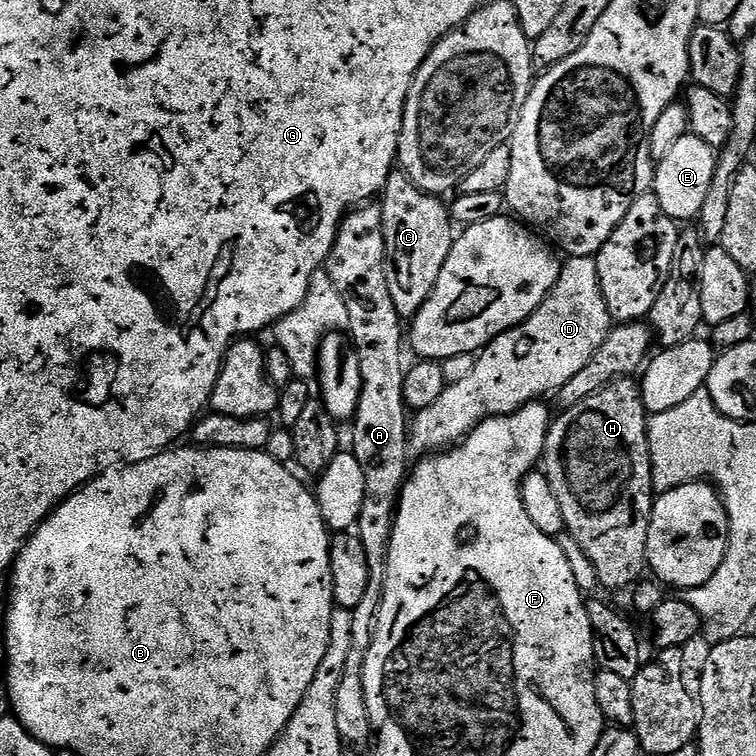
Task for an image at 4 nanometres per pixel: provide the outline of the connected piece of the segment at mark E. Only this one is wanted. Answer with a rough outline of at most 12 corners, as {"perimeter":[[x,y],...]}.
{"perimeter":[[691,134],[655,161],[651,191],[671,220],[702,210],[717,149]]}

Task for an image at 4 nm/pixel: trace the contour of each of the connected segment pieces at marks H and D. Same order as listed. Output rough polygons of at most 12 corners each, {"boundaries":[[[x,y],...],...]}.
{"boundaries":[[[611,380],[548,425],[542,469],[599,587],[645,575],[649,413]],[[591,256],[415,413],[435,454],[560,391],[614,321]]]}

